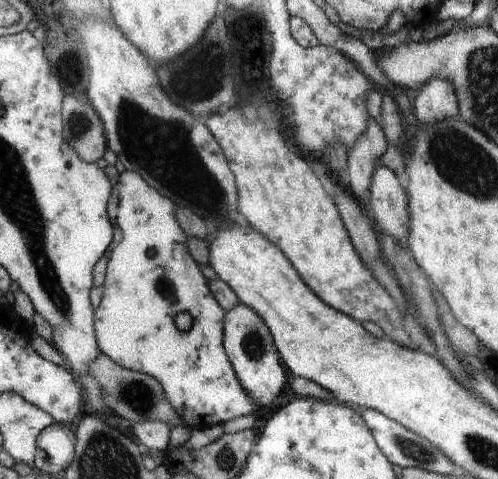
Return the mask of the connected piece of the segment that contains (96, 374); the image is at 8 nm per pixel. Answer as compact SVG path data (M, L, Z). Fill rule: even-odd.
M102 352L96 360L91 361L89 372L101 385L104 401L109 405L110 410L118 416L134 423L150 420L162 422L170 428L186 426L168 403L164 392L158 392L160 384L152 376L118 367L118 364L109 360Z

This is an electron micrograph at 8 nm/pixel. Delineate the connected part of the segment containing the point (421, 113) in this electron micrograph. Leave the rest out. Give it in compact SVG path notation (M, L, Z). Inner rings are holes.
M431 77L419 90L414 108L415 118L420 124L426 125L459 115L455 89L445 79Z

